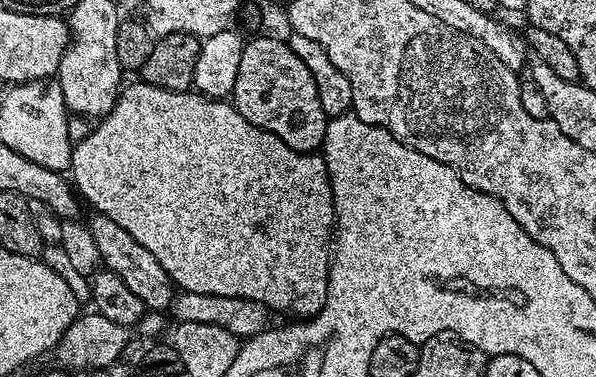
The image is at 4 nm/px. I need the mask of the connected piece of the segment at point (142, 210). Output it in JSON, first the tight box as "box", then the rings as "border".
{"box":[70,80,335,319],"border":[[[136,80],[136,85],[128,84],[126,88],[120,92],[119,98],[115,100],[115,105],[104,115],[98,122],[99,125],[92,131],[88,137],[83,137],[74,142],[71,150],[71,168],[70,176],[73,178],[73,184],[81,194],[82,200],[87,201],[90,207],[96,213],[104,213],[109,219],[113,219],[113,223],[118,223],[120,227],[125,227],[125,231],[129,231],[129,235],[133,235],[133,239],[137,239],[137,243],[141,243],[141,247],[149,247],[149,251],[153,251],[153,255],[157,255],[157,263],[161,263],[161,267],[165,267],[165,271],[171,276],[176,286],[186,293],[193,294],[215,294],[225,295],[227,298],[245,298],[250,301],[259,301],[266,305],[268,310],[289,311],[299,317],[299,319],[309,319],[323,309],[324,303],[327,301],[327,283],[328,271],[330,269],[331,246],[333,243],[334,221],[335,221],[335,202],[332,199],[331,179],[328,175],[328,167],[323,161],[322,156],[315,153],[299,153],[295,149],[286,145],[279,137],[274,137],[271,133],[266,133],[263,129],[259,129],[253,123],[249,123],[238,111],[235,110],[234,104],[227,99],[212,99],[202,95],[198,91],[184,91],[178,93],[172,89],[162,89],[156,85],[151,85],[148,81]]]}

